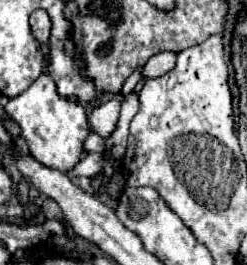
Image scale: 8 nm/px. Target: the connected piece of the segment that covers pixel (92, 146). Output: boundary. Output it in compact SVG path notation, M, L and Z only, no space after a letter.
M89 132L87 140L83 142L83 148L85 152L105 152L105 138L101 138L95 132Z

